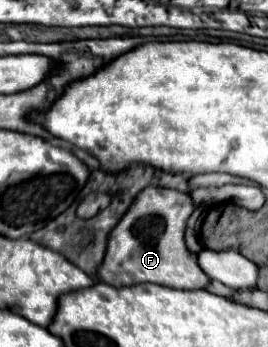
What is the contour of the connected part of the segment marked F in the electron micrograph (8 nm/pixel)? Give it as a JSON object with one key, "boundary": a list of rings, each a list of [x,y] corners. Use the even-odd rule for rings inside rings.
{"boundary":[[[155,186],[141,190],[137,202],[133,202],[109,236],[105,256],[96,274],[98,281],[115,288],[141,282],[153,282],[181,290],[207,288],[211,280],[199,268],[197,254],[189,252],[183,240],[185,222],[193,208],[195,204],[191,194]]]}

